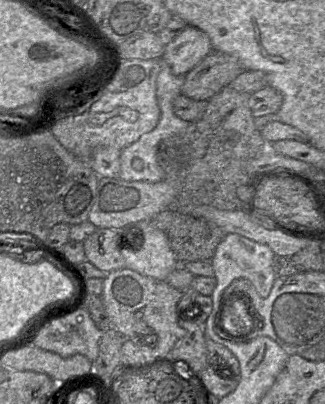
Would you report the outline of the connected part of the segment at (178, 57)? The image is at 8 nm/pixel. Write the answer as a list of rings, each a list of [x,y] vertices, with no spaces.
[[[188,25],[174,40],[165,45],[161,60],[171,68],[175,76],[185,76],[199,62],[213,51],[208,35],[202,30]]]

